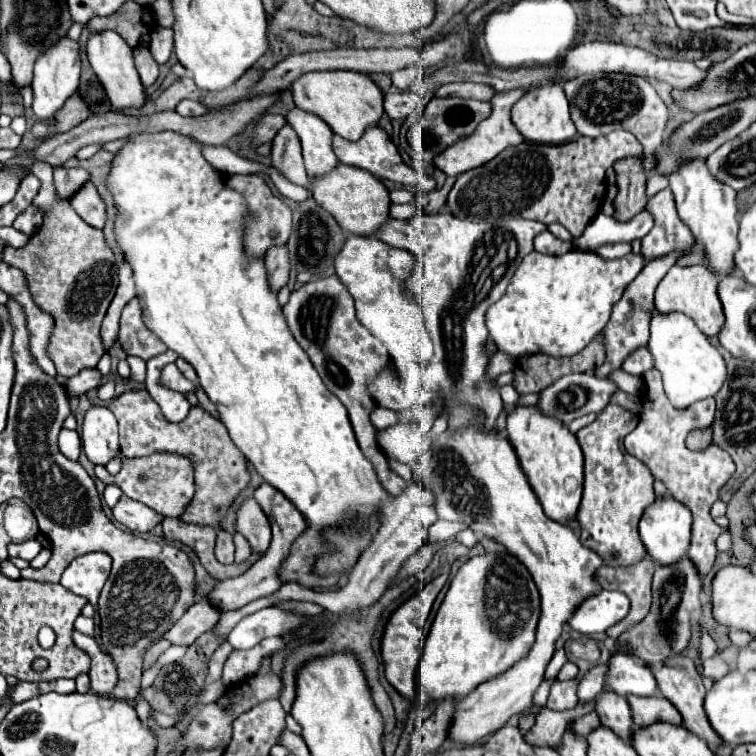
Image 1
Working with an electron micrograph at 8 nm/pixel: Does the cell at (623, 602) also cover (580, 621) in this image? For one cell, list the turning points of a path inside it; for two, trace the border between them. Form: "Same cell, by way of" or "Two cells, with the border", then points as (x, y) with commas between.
Same cell, by way of (613, 603), (586, 620)

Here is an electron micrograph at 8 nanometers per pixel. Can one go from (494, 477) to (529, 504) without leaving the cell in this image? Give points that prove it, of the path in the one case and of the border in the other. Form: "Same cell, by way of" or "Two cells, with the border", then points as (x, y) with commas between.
Same cell, by way of (511, 492)

